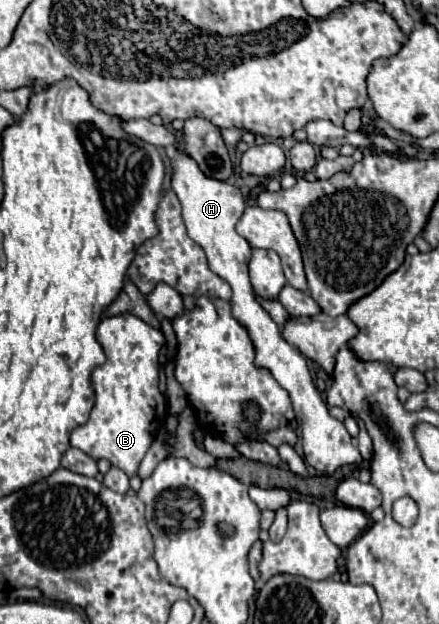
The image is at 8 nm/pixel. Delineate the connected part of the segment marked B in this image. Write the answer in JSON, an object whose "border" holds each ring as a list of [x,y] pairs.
{"border":[[[122,313],[104,317],[96,329],[96,339],[106,353],[106,363],[90,375],[94,407],[90,419],[72,431],[70,445],[92,459],[108,459],[128,477],[134,477],[156,431],[166,419],[166,399],[158,389],[158,355],[164,345],[164,335],[142,319]]]}

